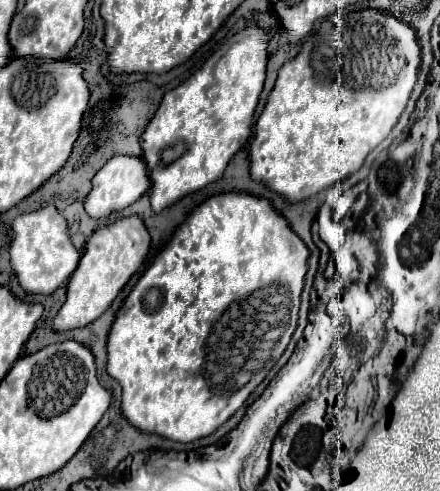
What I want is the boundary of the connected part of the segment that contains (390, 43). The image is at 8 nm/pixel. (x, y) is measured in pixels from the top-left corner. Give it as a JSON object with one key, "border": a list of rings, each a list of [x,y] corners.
{"border":[[[361,9],[361,11],[339,11],[333,13],[331,17],[323,19],[319,29],[303,43],[299,55],[291,61],[287,61],[281,69],[279,69],[279,77],[275,81],[275,87],[267,99],[267,105],[263,109],[263,113],[259,115],[257,123],[255,123],[255,139],[251,143],[249,149],[249,161],[251,161],[251,177],[257,181],[267,183],[267,187],[271,187],[273,191],[277,191],[279,195],[287,197],[289,201],[305,201],[313,195],[317,195],[319,191],[325,191],[329,187],[333,187],[337,181],[353,175],[355,171],[361,169],[365,157],[391,133],[391,129],[397,125],[399,115],[403,113],[409,95],[413,91],[413,85],[417,81],[417,73],[419,73],[419,65],[421,65],[421,45],[419,45],[419,37],[415,33],[415,29],[411,25],[407,25],[405,21],[393,17],[391,13],[379,11],[379,9]]]}

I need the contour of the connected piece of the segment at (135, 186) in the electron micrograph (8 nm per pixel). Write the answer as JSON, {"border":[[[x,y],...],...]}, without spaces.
{"border":[[[111,157],[99,173],[93,177],[93,189],[85,199],[85,211],[89,217],[101,219],[107,217],[111,211],[121,211],[135,203],[141,195],[151,189],[151,179],[147,173],[147,163],[141,157]]]}

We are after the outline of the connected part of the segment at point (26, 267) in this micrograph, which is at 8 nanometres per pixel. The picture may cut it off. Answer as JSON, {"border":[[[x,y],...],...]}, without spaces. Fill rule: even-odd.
{"border":[[[47,205],[35,213],[19,215],[13,221],[13,241],[9,255],[19,285],[27,293],[39,295],[51,295],[59,285],[65,285],[81,259],[81,253],[71,243],[67,221],[55,209],[55,205]]]}

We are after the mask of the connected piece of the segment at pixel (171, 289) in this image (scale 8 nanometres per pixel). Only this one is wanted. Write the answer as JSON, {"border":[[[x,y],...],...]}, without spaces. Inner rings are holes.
{"border":[[[249,193],[213,195],[180,226],[117,313],[107,343],[107,373],[123,389],[121,409],[133,427],[191,443],[217,431],[283,355],[297,327],[309,249],[267,199]]]}

